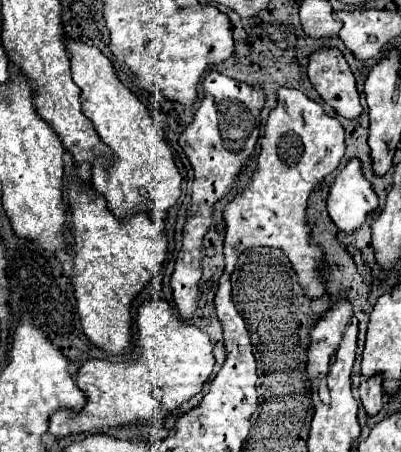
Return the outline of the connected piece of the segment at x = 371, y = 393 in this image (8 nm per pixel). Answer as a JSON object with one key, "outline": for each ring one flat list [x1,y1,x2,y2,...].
{"outline":[[381,373,373,377,363,377,359,385,359,399,367,411,367,415,377,415,381,411,381,397,383,397,383,377]]}

